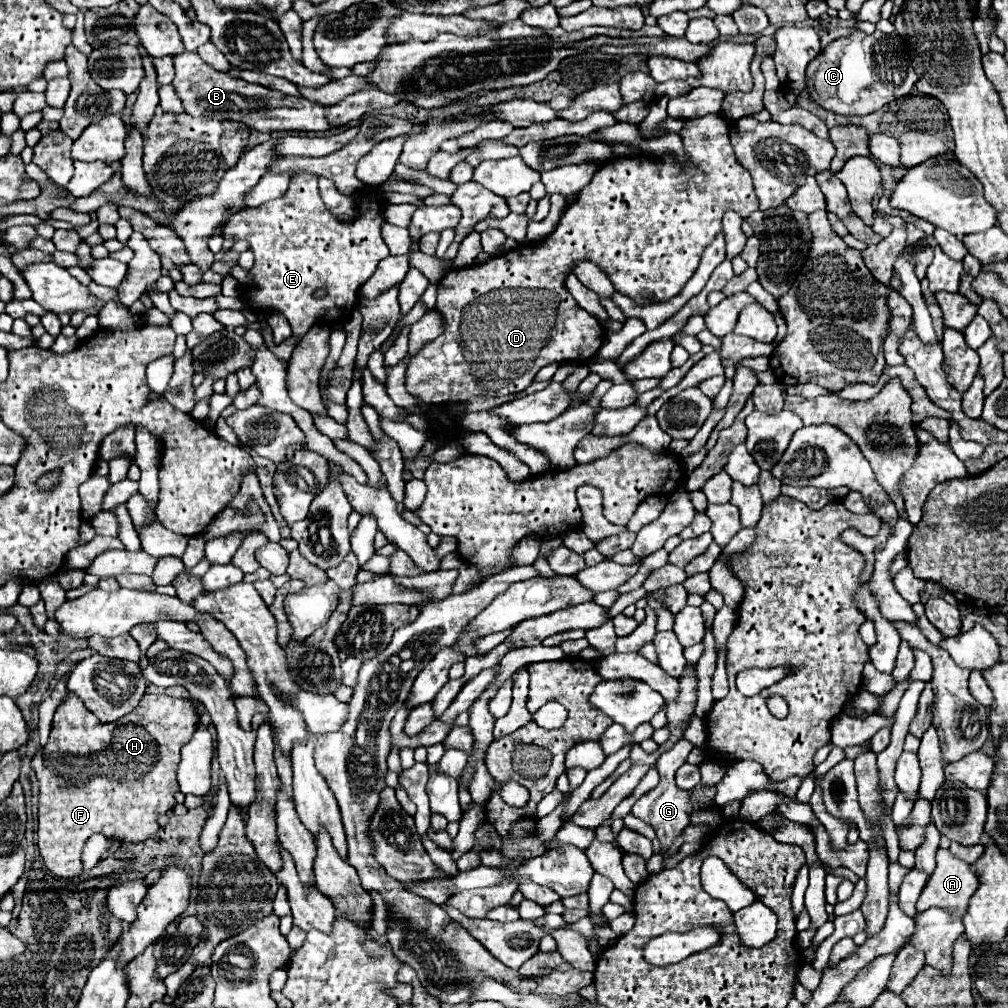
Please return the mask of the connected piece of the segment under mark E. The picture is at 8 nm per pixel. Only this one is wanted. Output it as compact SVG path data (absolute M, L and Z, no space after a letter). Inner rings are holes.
M300 171L292 177L288 191L280 199L268 201L256 209L242 209L234 217L230 217L230 221L224 225L224 239L248 241L250 251L254 253L254 267L248 271L250 287L244 285L246 303L258 311L284 315L292 327L296 341L300 341L314 325L334 325L350 317L350 311L358 303L358 289L364 285L364 281L368 281L368 277L372 277L374 267L378 267L378 263L390 255L388 245L380 235L380 229L386 223L384 201L374 197L376 195L360 193L358 213L352 221L342 221L334 217L324 205L318 191L318 177ZM318 287L324 287L328 291L328 297L322 301L314 299L314 291Z

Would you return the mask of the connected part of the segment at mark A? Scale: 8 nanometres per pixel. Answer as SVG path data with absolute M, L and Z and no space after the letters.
M938 849L936 871L928 879L918 899L918 913L930 907L946 907L954 911L966 911L970 897L976 893L980 877L972 871L972 865L954 857L950 849Z

